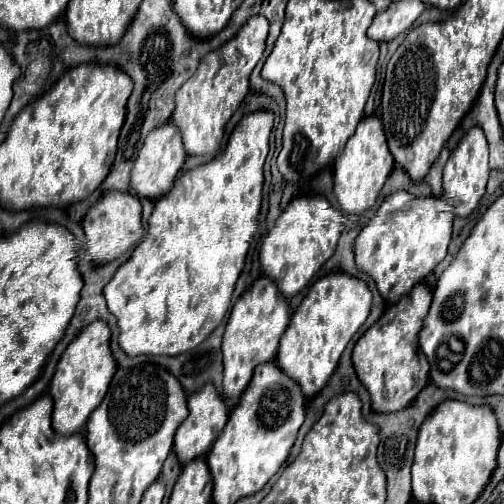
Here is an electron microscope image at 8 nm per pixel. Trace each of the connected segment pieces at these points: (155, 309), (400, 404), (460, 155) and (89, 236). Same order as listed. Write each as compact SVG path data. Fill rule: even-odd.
M258 110L244 116L234 128L224 152L220 152L210 162L184 172L176 180L176 186L156 202L148 222L148 234L104 288L108 310L118 320L118 344L126 356L184 354L202 344L224 318L232 300L234 284L244 268L250 240L258 228L256 218L260 212L264 182L262 166L268 154L268 138L272 126L272 112Z
M416 284L406 296L406 304L390 306L354 346L352 362L376 412L398 412L406 408L428 384L428 360L422 352L418 352L416 338L424 322L424 314L428 314L430 300L430 290L424 284Z
M470 130L456 146L456 150L450 154L446 166L444 166L444 198L450 206L454 206L456 216L470 216L474 208L480 204L480 198L486 192L486 180L488 180L490 168L488 168L488 142L484 142L484 134L480 130Z
M106 192L84 216L82 230L86 236L86 254L94 264L106 264L122 254L126 254L130 248L134 248L142 236L142 206L140 200L130 192Z

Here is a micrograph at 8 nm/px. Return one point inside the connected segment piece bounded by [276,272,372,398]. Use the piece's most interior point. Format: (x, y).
(337, 305)

